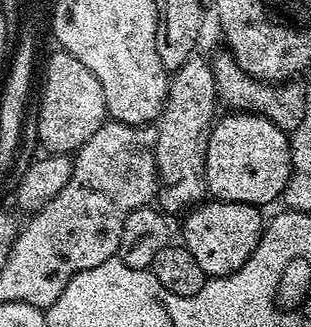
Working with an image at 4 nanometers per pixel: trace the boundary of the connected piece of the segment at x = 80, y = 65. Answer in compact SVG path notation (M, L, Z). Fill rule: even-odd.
M57 50L46 60L46 69L42 72L42 97L38 100L38 140L43 144L45 151L50 154L74 154L79 148L84 146L84 142L88 142L88 138L92 138L92 134L96 134L96 130L100 130L100 126L106 123L108 113L106 103L104 102L104 90L100 90L100 82L96 82L96 74L92 74L92 70L88 66L84 66L84 62L80 62L80 58L76 58L71 52L65 50Z

